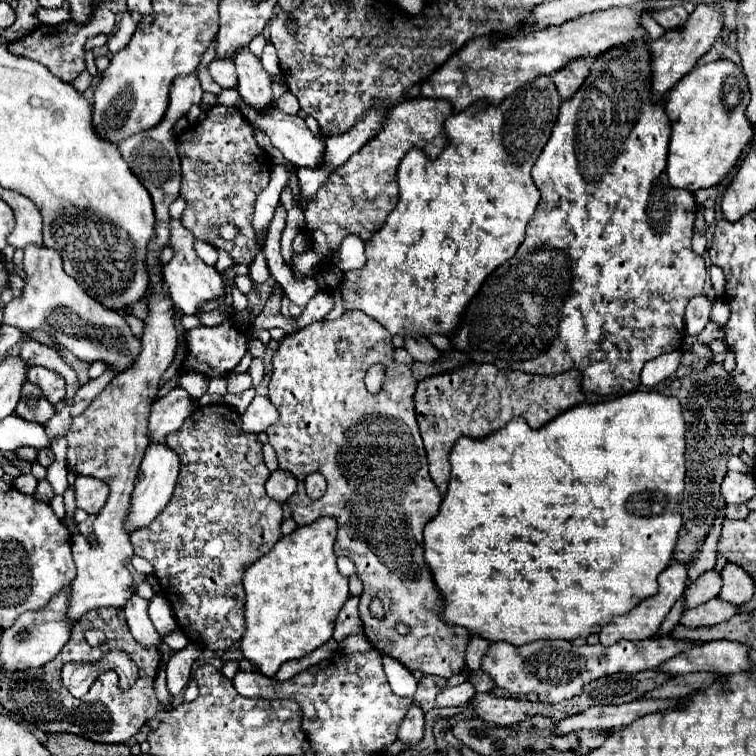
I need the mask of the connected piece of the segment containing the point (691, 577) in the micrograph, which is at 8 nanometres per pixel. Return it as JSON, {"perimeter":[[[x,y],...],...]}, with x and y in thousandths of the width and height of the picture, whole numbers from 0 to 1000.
{"perimeter":[[[952,675],[947,680],[947,690],[934,712],[934,720],[929,725],[929,733],[923,735],[923,741],[917,747],[910,750],[910,770],[907,776],[913,774],[926,759],[934,757],[934,754],[942,754],[944,746],[947,746],[947,717],[950,717],[950,709],[952,709],[952,698],[955,698],[955,688],[958,688],[958,675]]]}

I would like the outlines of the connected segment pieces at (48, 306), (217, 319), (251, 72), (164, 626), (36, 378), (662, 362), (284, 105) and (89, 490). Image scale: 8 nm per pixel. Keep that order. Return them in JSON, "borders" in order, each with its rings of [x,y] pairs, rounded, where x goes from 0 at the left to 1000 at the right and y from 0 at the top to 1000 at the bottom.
{"borders":[[[[37,323],[32,328],[32,381],[26,394],[16,394],[5,407],[5,429],[21,431],[32,439],[58,437],[90,460],[101,474],[111,479],[135,476],[143,484],[161,492],[175,474],[185,466],[185,450],[177,447],[167,423],[156,413],[143,413],[135,402],[127,402],[106,376],[85,360],[82,341],[74,331]]],[[[225,291],[225,328],[230,331],[230,341],[217,352],[214,368],[222,378],[230,405],[241,415],[259,415],[265,418],[270,431],[286,431],[302,423],[302,418],[307,415],[307,405],[299,405],[296,399],[283,402],[286,394],[296,392],[296,373],[294,373],[294,365],[259,336],[257,320],[259,315],[249,302],[243,302],[241,291]]],[[[320,63],[307,74],[315,98],[315,122],[333,143],[354,143],[362,135],[360,130],[360,103],[349,95],[344,79],[331,71],[328,63]]],[[[206,786],[204,791],[198,791],[196,812],[198,812],[198,820],[204,823],[206,833],[214,841],[217,841],[217,836],[228,836],[228,831],[233,831],[233,817],[228,815],[228,804],[225,804],[222,794],[217,794],[217,788]]],[[[40,484],[34,497],[37,497],[40,505],[45,505],[45,508],[50,508],[56,513],[56,519],[61,521],[61,526],[69,534],[77,534],[79,529],[85,529],[85,524],[87,524],[87,505],[74,492],[69,492],[63,487],[56,487],[56,484]]],[[[892,463],[892,466],[876,468],[876,471],[854,479],[849,487],[849,508],[852,511],[868,511],[878,500],[884,500],[897,487],[899,471],[902,471],[902,466]]],[[[376,122],[368,132],[365,132],[368,143],[376,146],[378,151],[394,151],[397,148],[397,138],[394,138],[394,130],[386,124],[386,122]]],[[[101,630],[101,669],[116,680],[132,677],[138,661],[143,659],[143,643],[122,630]]]]}

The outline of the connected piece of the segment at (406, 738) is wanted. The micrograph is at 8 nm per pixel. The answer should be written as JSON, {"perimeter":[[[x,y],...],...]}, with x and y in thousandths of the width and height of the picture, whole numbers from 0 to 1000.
{"perimeter":[[[545,931],[529,966],[526,966],[526,974],[524,974],[524,981],[545,989],[550,984],[556,984],[561,976],[561,942],[553,931]]]}

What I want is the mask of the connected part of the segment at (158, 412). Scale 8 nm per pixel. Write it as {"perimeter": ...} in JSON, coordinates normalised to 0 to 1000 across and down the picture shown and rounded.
{"perimeter":[[[233,511],[220,524],[209,526],[201,537],[198,548],[198,582],[201,585],[217,585],[217,579],[225,571],[233,571],[238,561],[246,556],[246,550],[257,542],[259,529],[238,511]]]}

